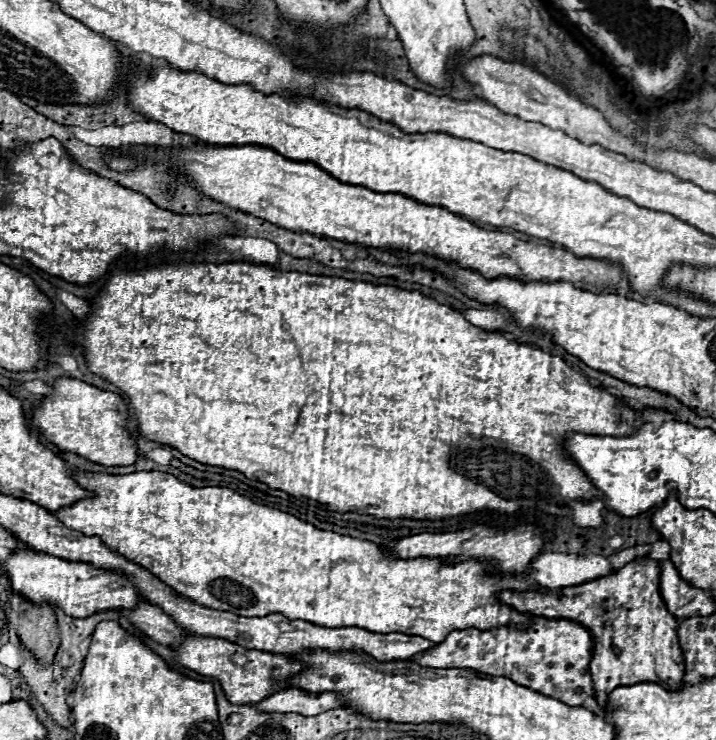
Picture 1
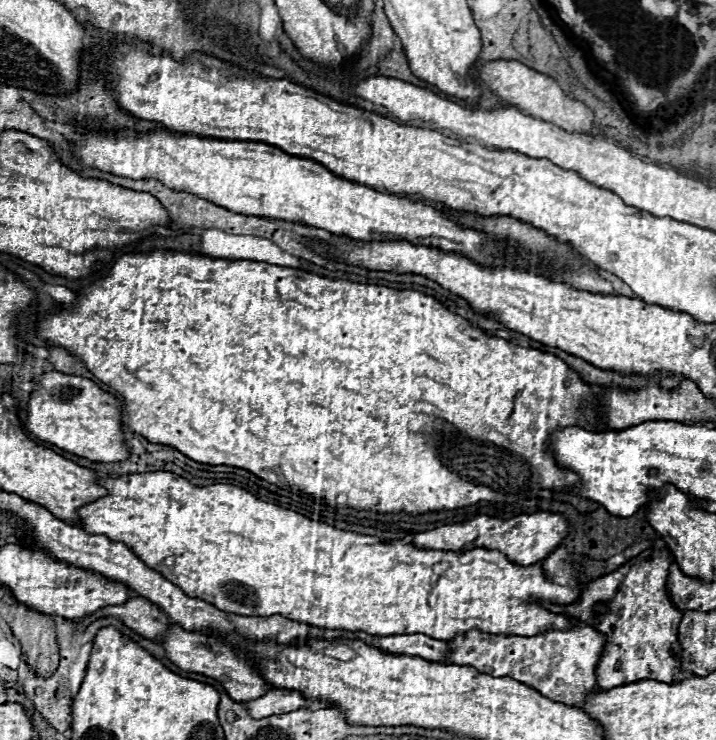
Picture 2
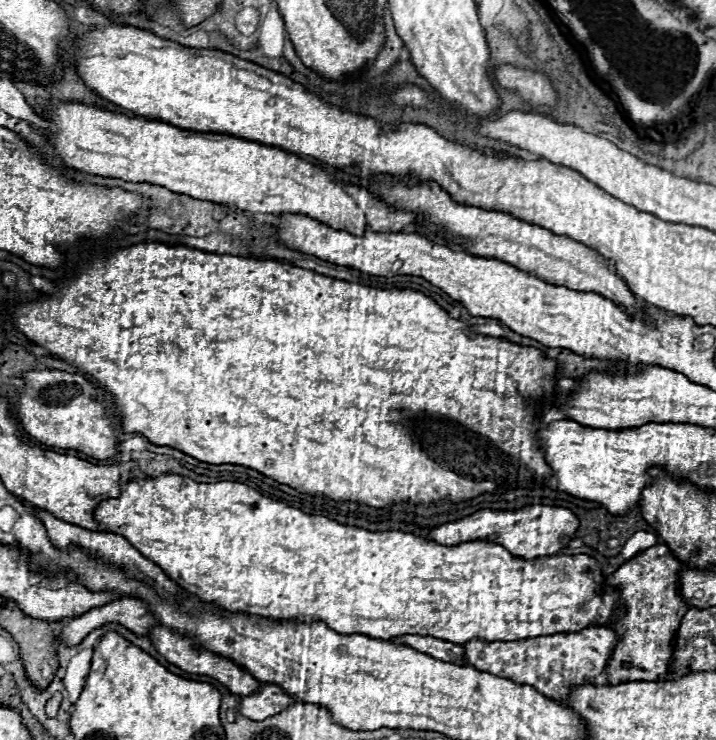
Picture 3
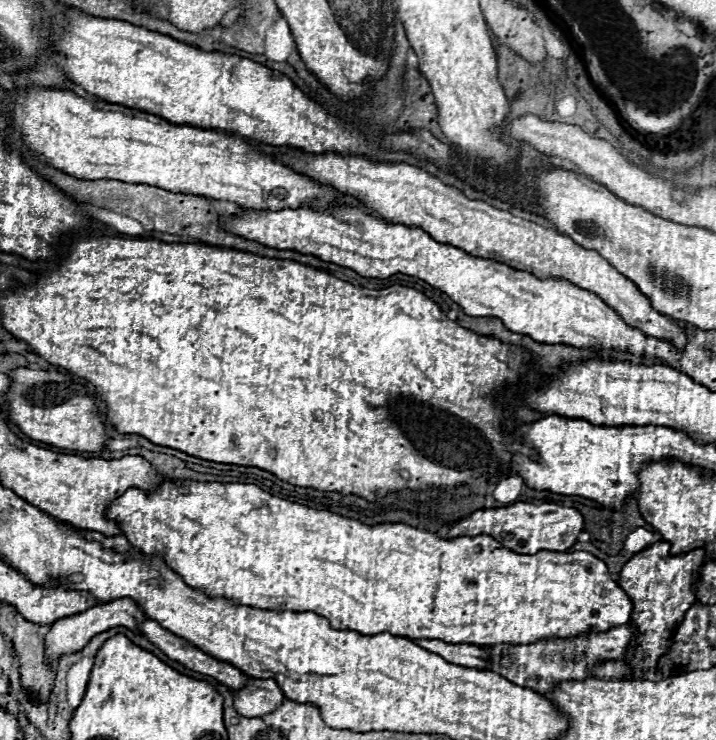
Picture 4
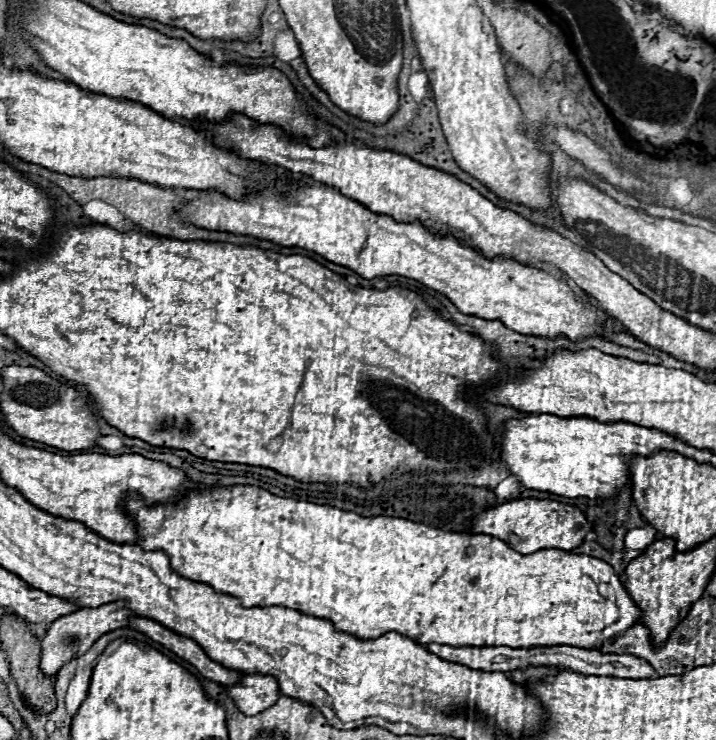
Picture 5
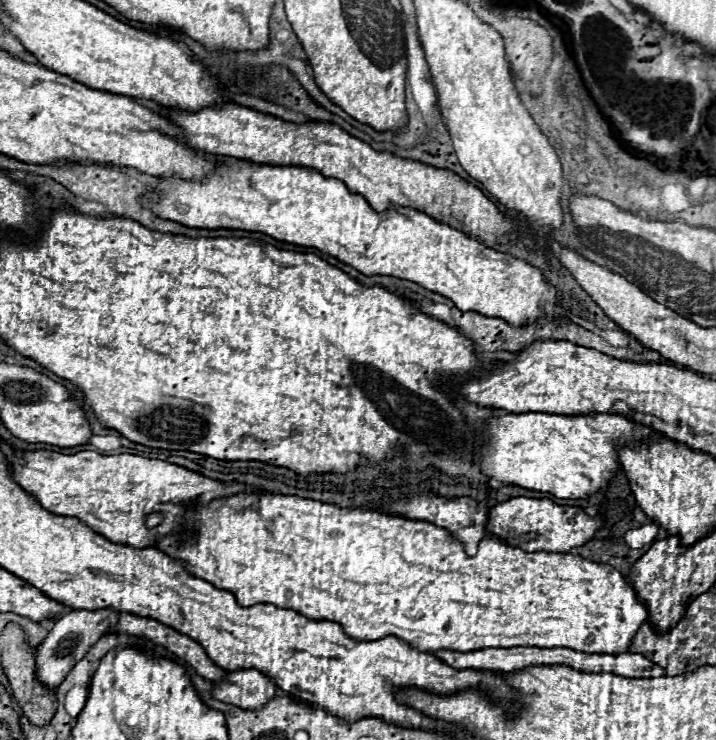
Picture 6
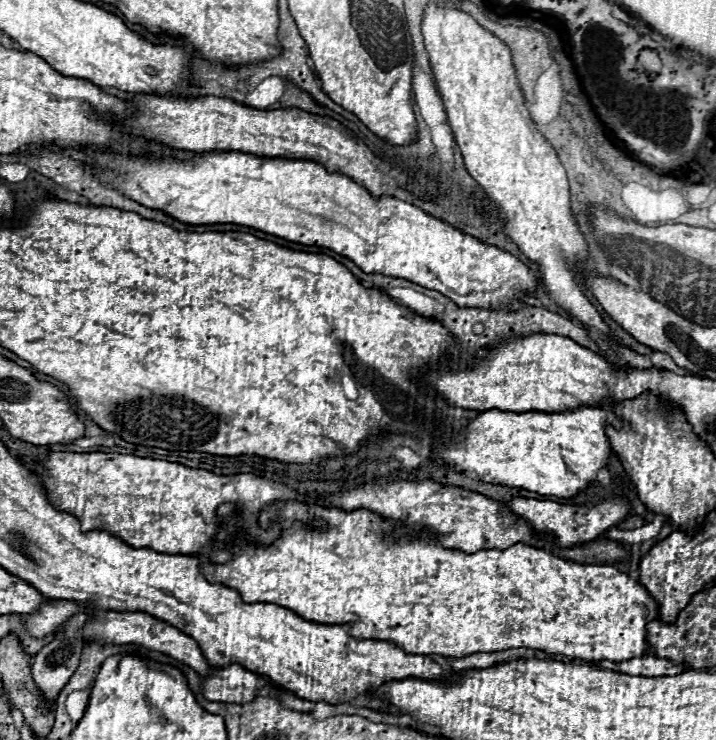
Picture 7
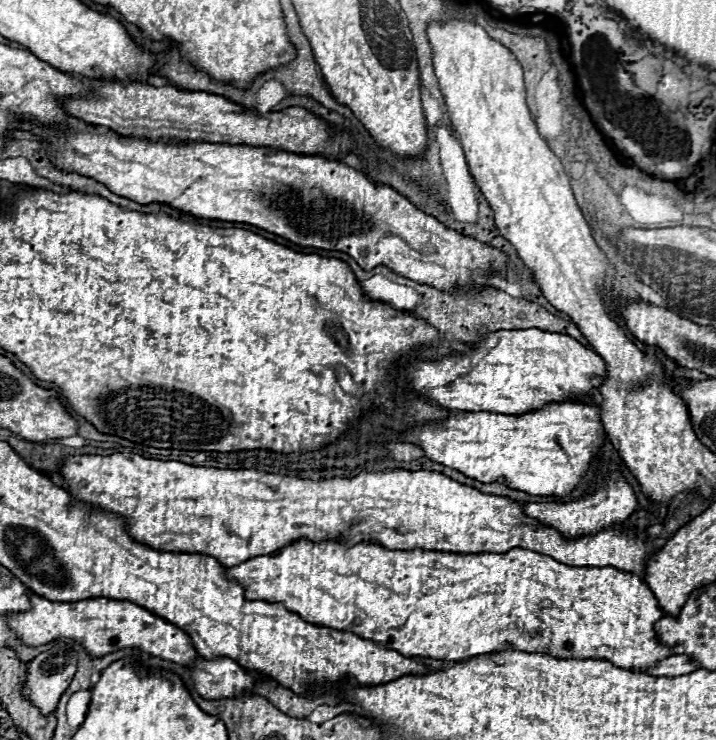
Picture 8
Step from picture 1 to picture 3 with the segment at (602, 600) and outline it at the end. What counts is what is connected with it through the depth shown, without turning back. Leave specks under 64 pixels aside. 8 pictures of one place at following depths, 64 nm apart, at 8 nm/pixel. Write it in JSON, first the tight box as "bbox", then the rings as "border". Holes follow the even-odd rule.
{"bbox":[604,544,688,684],"border":[[[656,544],[638,552],[606,578],[606,586],[614,588],[626,606],[622,618],[606,622],[606,626],[618,636],[618,644],[604,668],[608,684],[662,680],[668,674],[674,654],[674,638],[688,608],[678,592],[678,572],[684,568],[686,566],[682,562],[674,560],[666,544]]]}

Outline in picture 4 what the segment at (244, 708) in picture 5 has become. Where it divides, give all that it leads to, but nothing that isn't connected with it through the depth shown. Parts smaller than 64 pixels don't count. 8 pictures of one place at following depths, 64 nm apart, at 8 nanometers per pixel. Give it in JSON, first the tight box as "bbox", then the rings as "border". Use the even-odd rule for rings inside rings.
{"bbox":[234,678,286,718],"border":[[[252,678],[246,688],[234,692],[234,708],[246,718],[266,716],[274,712],[282,704],[282,700],[286,700],[286,696],[274,680]]]}

